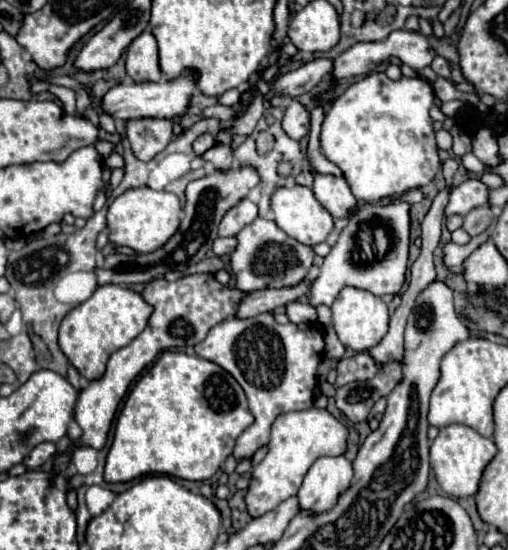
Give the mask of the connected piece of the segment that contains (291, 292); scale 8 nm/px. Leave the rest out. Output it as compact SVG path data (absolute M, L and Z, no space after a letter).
M303 281L295 287L283 287L283 289L261 289L261 291L253 291L249 295L243 297L243 301L239 301L237 311L233 317L255 317L259 313L267 313L273 311L279 305L287 305L295 299L299 299L301 295L305 295L309 291L309 281Z

